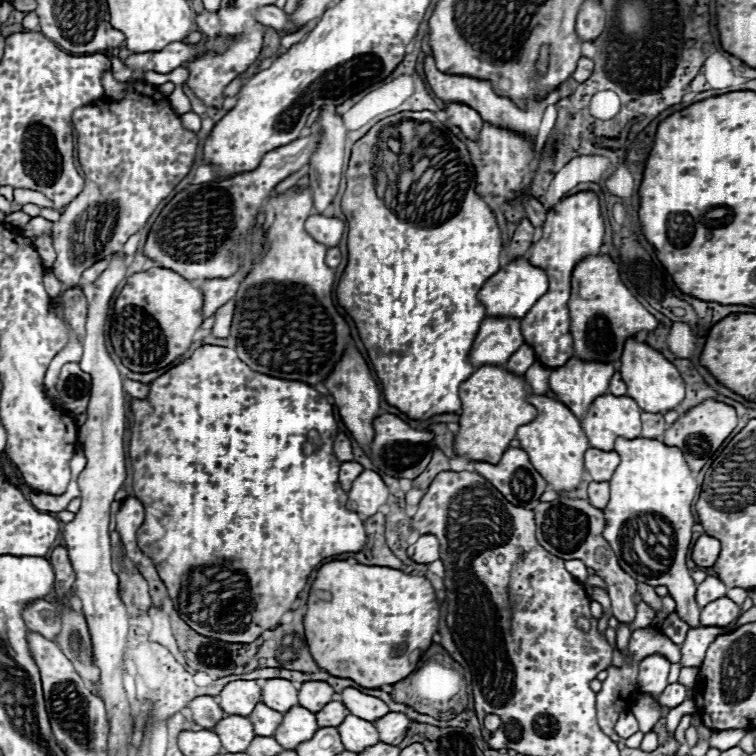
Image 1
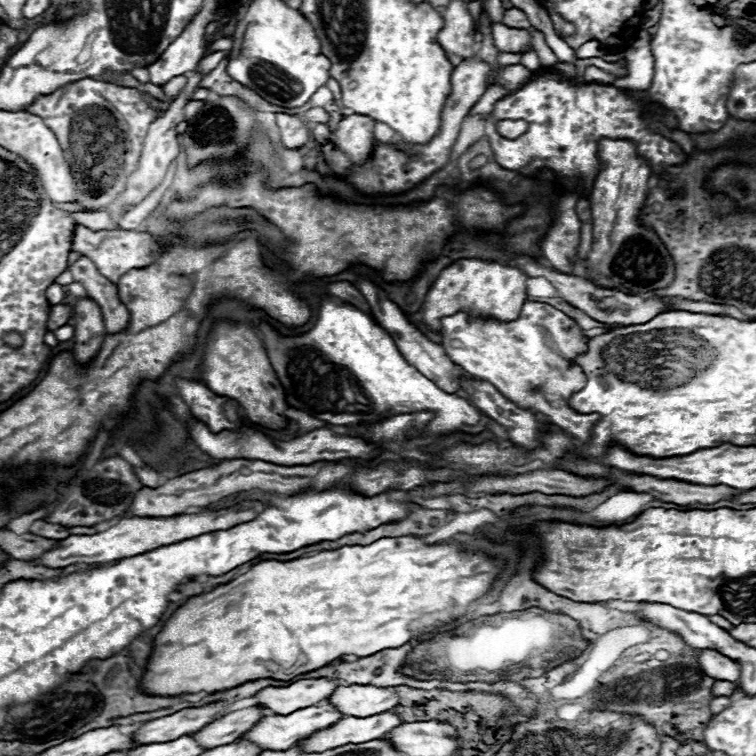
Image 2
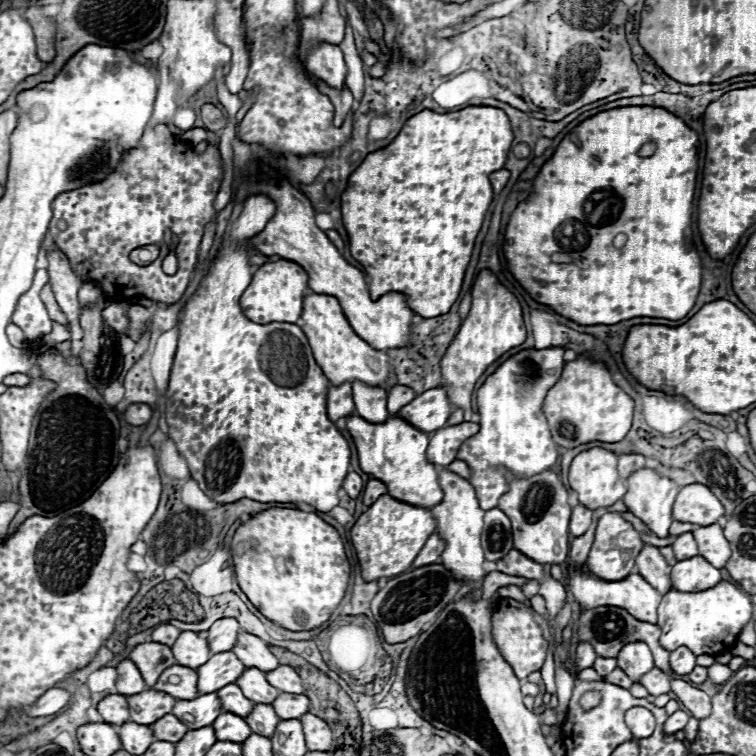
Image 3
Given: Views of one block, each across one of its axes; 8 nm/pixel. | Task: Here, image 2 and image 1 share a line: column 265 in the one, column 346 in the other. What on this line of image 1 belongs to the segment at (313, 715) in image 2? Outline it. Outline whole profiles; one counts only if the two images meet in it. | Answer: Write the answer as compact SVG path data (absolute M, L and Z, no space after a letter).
M352 714L346 716L346 720L338 726L338 732L342 736L342 744L348 752L364 752L366 748L380 742L378 730L374 724L368 724L366 720L360 720Z

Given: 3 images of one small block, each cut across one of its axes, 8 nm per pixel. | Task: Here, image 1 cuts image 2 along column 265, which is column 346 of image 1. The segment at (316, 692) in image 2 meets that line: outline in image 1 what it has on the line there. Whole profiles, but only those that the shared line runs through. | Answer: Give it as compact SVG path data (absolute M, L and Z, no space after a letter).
M346 688L342 692L342 702L350 710L350 714L368 722L376 722L390 712L390 708L380 698L362 694L360 690L354 690L354 688Z

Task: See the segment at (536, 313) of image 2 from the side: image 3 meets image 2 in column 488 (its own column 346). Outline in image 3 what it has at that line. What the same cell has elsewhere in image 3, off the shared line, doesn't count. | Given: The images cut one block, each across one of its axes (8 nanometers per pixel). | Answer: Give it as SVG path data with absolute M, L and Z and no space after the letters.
M306 294L304 310L300 316L300 324L304 334L308 336L310 348L318 366L324 370L326 378L332 386L340 386L344 382L362 382L366 386L382 386L392 374L392 360L384 350L370 348L368 342L358 338L350 328L342 308L334 296L326 294Z

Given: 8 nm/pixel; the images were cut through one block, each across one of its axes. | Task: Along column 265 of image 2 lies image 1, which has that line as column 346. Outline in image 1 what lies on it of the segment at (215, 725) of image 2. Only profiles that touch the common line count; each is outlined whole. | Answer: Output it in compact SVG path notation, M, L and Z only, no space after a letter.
M328 702L320 712L316 712L320 728L324 728L328 724L338 728L344 722L346 716L348 716L348 710L346 710L346 706L342 702Z

